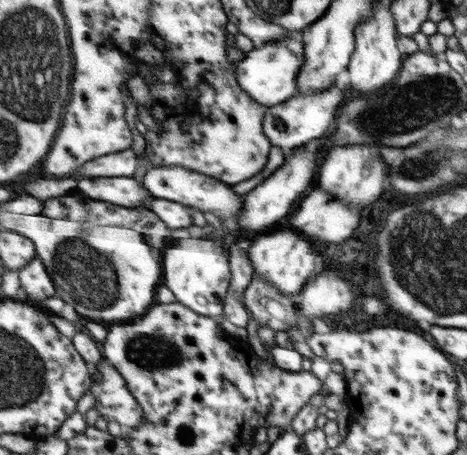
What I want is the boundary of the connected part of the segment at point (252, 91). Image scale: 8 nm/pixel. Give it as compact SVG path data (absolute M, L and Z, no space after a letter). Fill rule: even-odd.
M284 37L274 43L264 43L245 53L236 69L234 78L244 94L260 106L271 108L284 102L296 93L296 74L303 64L303 40L300 37Z

